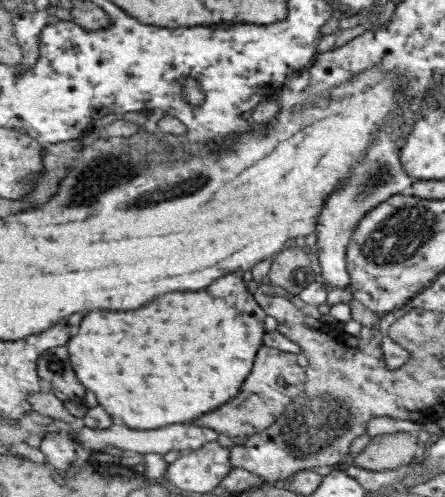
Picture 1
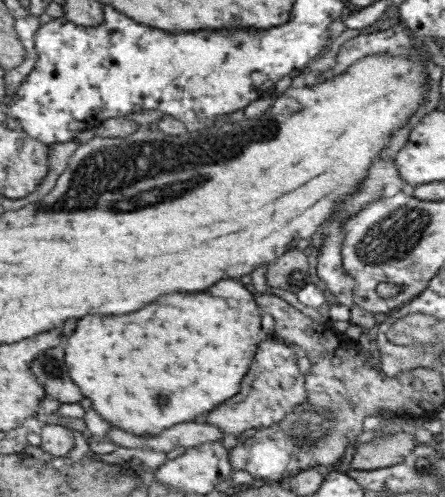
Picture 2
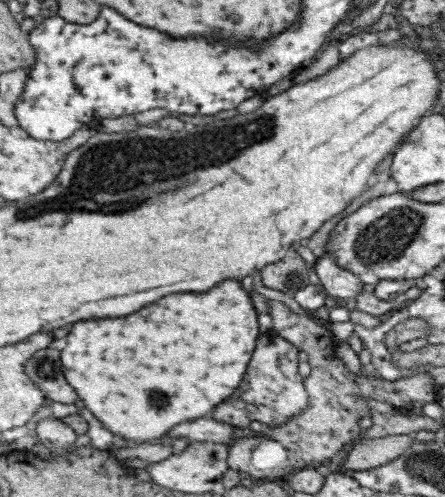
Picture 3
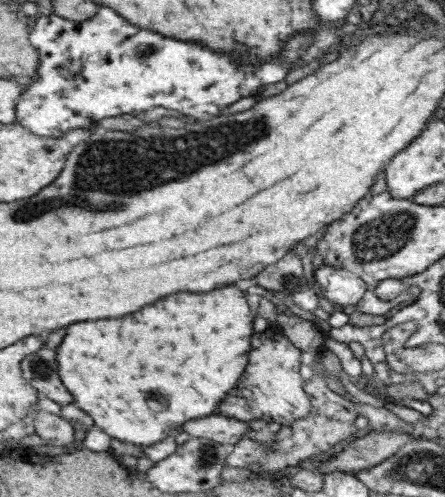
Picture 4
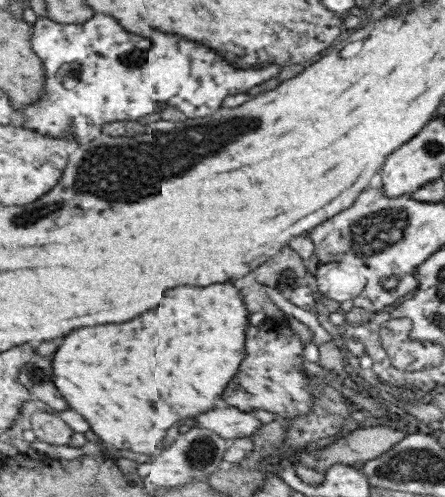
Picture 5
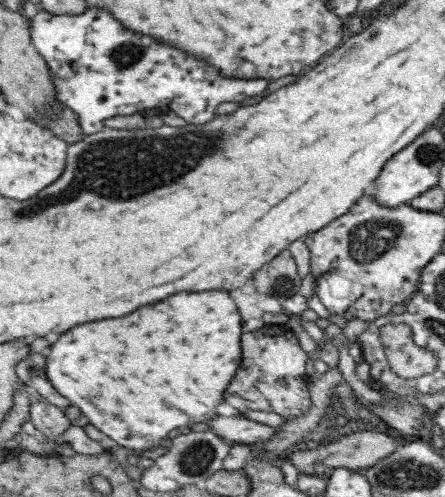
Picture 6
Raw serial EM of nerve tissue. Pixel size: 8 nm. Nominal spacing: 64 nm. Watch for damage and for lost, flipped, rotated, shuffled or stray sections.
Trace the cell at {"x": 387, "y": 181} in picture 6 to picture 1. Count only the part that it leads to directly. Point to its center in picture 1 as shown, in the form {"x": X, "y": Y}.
{"x": 437, "y": 149}

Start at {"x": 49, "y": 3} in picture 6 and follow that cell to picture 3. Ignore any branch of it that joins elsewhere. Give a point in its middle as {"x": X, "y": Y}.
{"x": 76, "y": 7}

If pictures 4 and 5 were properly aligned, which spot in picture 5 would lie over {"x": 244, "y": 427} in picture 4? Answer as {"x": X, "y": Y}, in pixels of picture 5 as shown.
{"x": 244, "y": 421}

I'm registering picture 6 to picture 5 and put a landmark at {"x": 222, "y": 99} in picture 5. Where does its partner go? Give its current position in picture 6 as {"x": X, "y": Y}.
{"x": 222, "y": 105}

